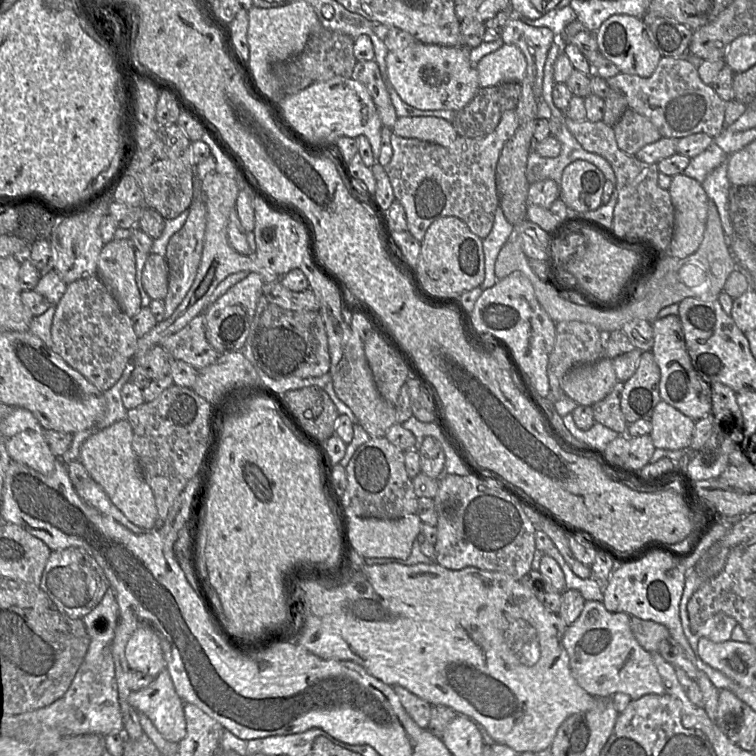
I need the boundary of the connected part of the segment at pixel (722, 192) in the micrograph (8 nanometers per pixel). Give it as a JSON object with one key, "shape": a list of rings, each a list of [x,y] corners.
{"shape":[[[725,161],[709,173],[701,184],[708,199],[717,207],[724,233],[729,238],[736,235],[729,215],[729,190],[732,185],[727,171],[727,161]]]}

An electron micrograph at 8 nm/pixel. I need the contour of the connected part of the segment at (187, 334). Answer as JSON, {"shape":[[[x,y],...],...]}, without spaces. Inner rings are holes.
{"shape":[[[204,315],[193,318],[180,331],[161,341],[164,348],[175,360],[181,360],[201,370],[214,363],[219,354],[206,339]]]}

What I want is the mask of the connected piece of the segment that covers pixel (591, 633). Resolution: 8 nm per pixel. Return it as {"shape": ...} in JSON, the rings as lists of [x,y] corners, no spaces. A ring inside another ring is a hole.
{"shape":[[[590,600],[585,602],[579,617],[565,630],[562,642],[569,657],[571,673],[578,685],[595,698],[611,698],[616,693],[624,693],[632,700],[637,700],[647,694],[665,694],[665,687],[651,653],[639,645],[631,632],[630,617],[623,612],[609,612],[602,602]]]}

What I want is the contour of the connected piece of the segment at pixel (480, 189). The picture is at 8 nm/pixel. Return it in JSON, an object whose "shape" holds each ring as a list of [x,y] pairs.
{"shape":[[[508,110],[502,114],[498,126],[492,133],[482,138],[458,136],[448,147],[392,134],[390,141],[393,153],[384,171],[391,183],[395,199],[404,208],[406,231],[421,242],[431,223],[441,217],[454,216],[465,222],[470,231],[479,238],[487,237],[493,226],[495,211],[499,207],[495,181],[497,161],[503,146],[515,134],[518,126],[516,110]]]}

